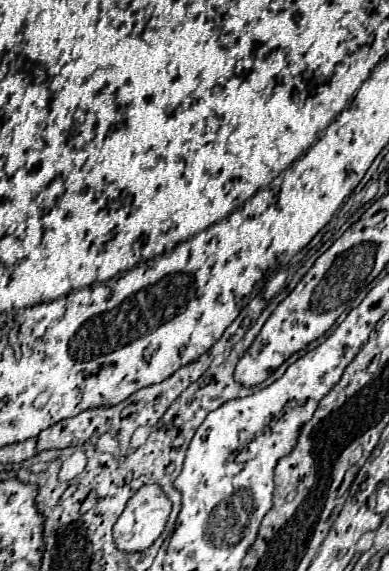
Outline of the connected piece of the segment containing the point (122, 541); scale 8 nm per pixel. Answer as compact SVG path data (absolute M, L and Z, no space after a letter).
M144 484L138 492L126 502L124 512L120 514L118 522L114 524L114 542L124 552L138 552L148 548L164 530L168 514L172 510L170 500L166 498L164 490L158 484Z

